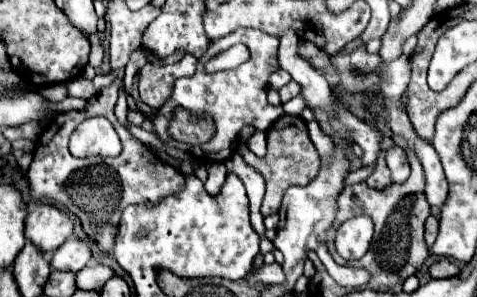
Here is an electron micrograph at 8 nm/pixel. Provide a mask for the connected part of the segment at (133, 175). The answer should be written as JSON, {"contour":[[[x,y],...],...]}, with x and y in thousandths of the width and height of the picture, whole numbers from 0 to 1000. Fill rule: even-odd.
{"contour":[[[237,266],[229,293],[216,293],[195,327],[182,333],[182,360],[174,374],[145,374],[145,380],[119,380],[111,407],[90,434],[82,455],[82,475],[73,488],[69,542],[57,576],[61,609],[61,657],[69,677],[99,677],[119,690],[132,710],[145,710],[161,724],[178,791],[203,818],[208,845],[233,852],[241,825],[245,758],[254,737],[254,717],[266,690],[329,690],[342,663],[354,663],[358,650],[375,650],[388,623],[388,596],[379,576],[371,576],[363,556],[342,549],[312,495],[300,495],[291,468],[283,468],[241,394],[237,360],[249,327],[249,286],[254,266]],[[216,387],[237,421],[241,441],[254,461],[258,508],[249,529],[237,535],[174,535],[174,542],[149,542],[149,515],[140,502],[145,448],[182,394]]]}

